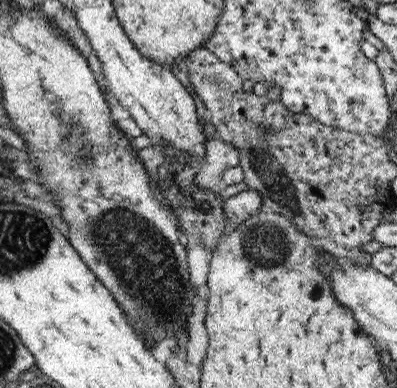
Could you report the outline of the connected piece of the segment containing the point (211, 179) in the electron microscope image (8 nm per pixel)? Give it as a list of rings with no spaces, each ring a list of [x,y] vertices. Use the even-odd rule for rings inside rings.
[[[222,138],[206,140],[206,156],[198,171],[196,183],[201,190],[219,191],[223,187],[222,174],[239,166],[240,149]]]

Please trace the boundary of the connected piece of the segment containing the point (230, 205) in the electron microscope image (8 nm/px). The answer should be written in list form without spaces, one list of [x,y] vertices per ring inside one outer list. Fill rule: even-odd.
[[[244,190],[232,198],[225,200],[224,213],[227,217],[228,232],[241,226],[250,215],[260,211],[263,199],[260,197],[258,190]]]

